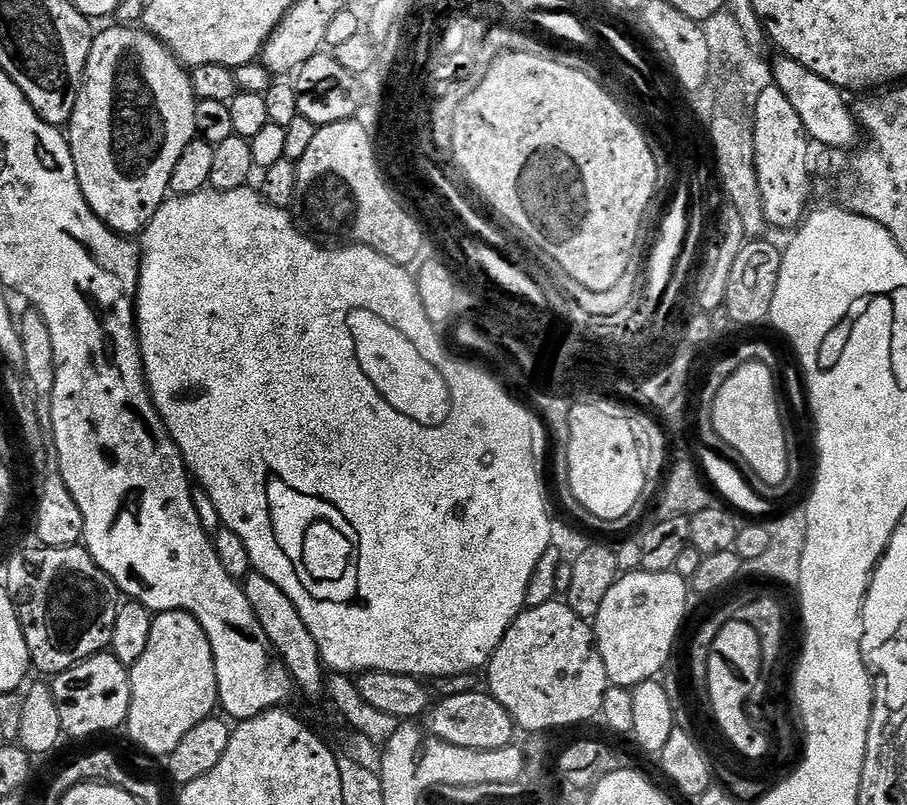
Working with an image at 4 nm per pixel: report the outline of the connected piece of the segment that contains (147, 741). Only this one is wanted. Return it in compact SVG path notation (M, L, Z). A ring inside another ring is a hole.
M157 612L153 615L150 642L146 642L142 658L130 666L130 686L132 697L126 733L142 751L152 756L168 757L185 734L217 711L216 659L202 626L189 612Z

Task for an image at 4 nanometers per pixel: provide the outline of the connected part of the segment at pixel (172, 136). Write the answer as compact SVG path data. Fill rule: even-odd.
M140 26L115 27L108 28L105 32L97 31L93 35L90 58L86 58L86 70L80 83L80 92L76 96L74 114L66 125L66 139L74 158L78 186L82 190L90 210L94 210L94 214L107 228L111 228L113 232L125 238L132 238L135 237L135 232L136 235L143 233L144 228L154 218L156 211L164 205L170 192L170 174L174 174L174 165L177 164L178 157L182 155L182 150L186 150L186 146L190 146L190 142L197 139L196 127L194 126L194 110L197 99L190 86L189 69L172 55L172 51L157 36L145 32Z

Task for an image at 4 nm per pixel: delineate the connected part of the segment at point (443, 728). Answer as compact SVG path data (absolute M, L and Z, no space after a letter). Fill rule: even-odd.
M484 690L437 699L424 713L422 724L434 738L442 738L442 742L450 742L450 746L466 746L470 750L502 750L514 740L511 714L502 702Z

